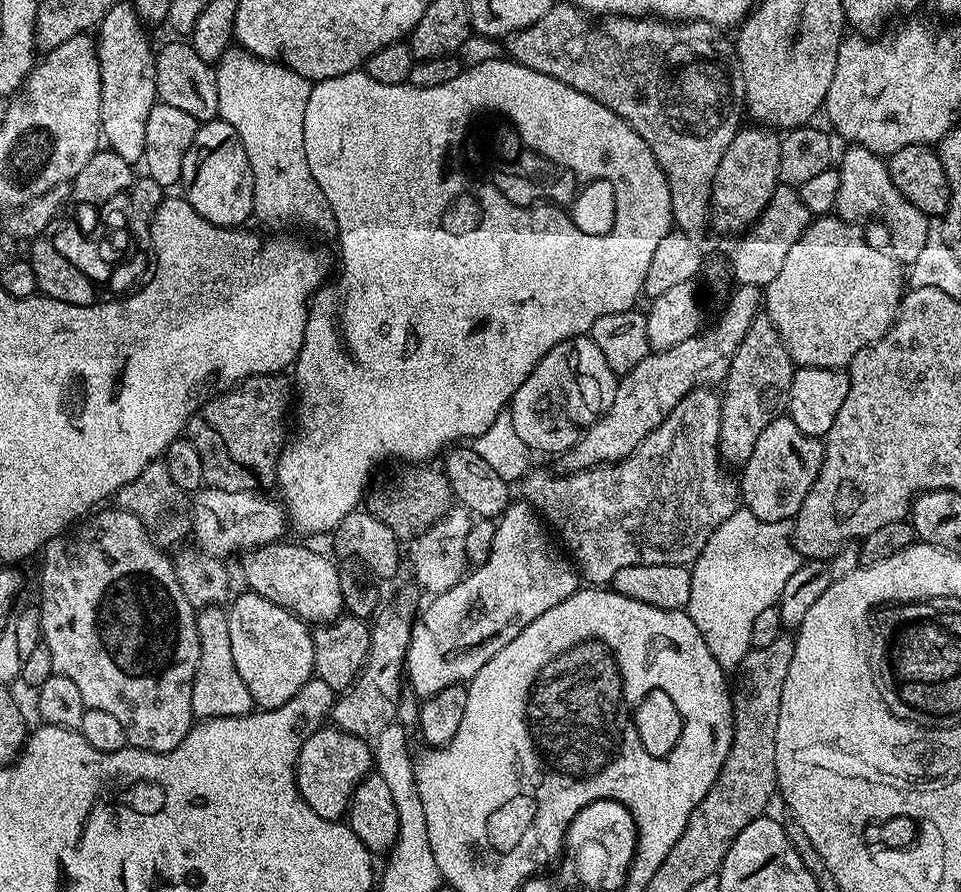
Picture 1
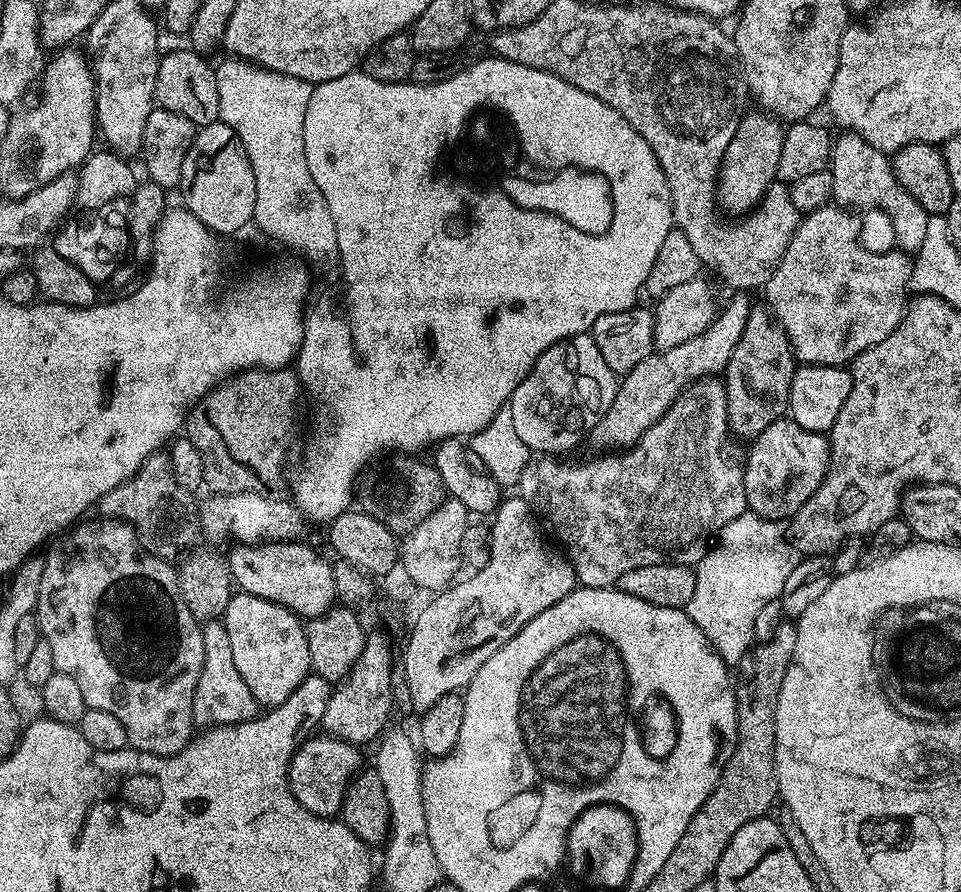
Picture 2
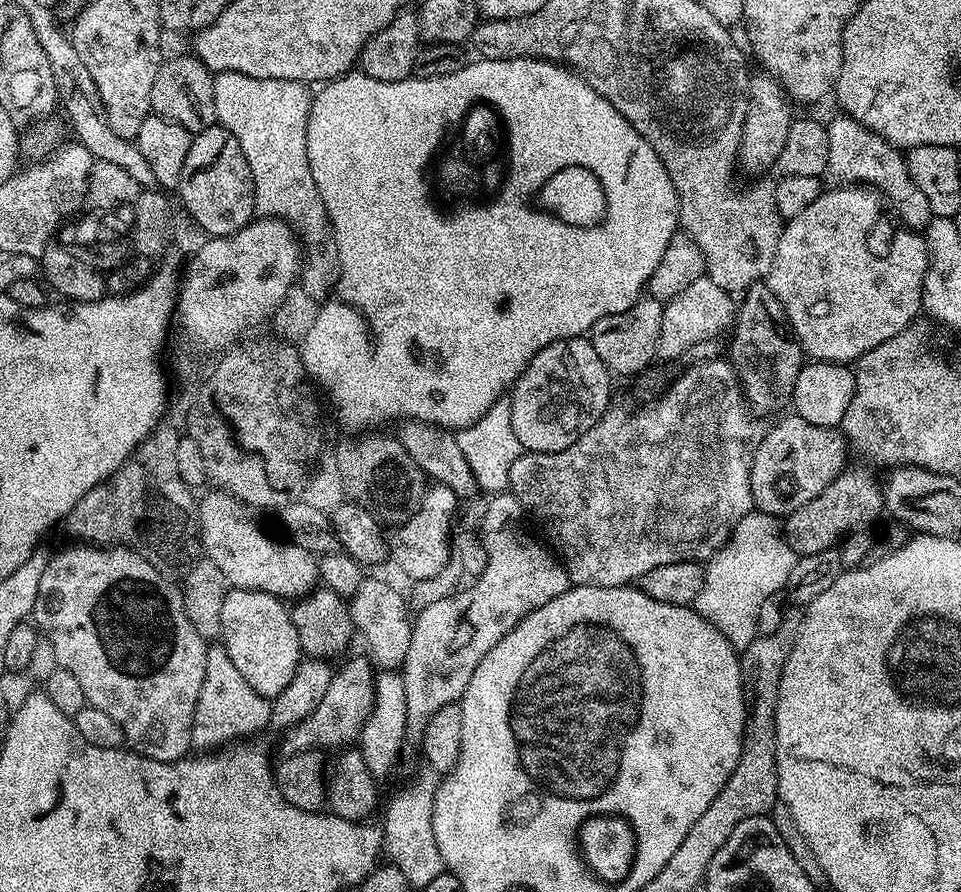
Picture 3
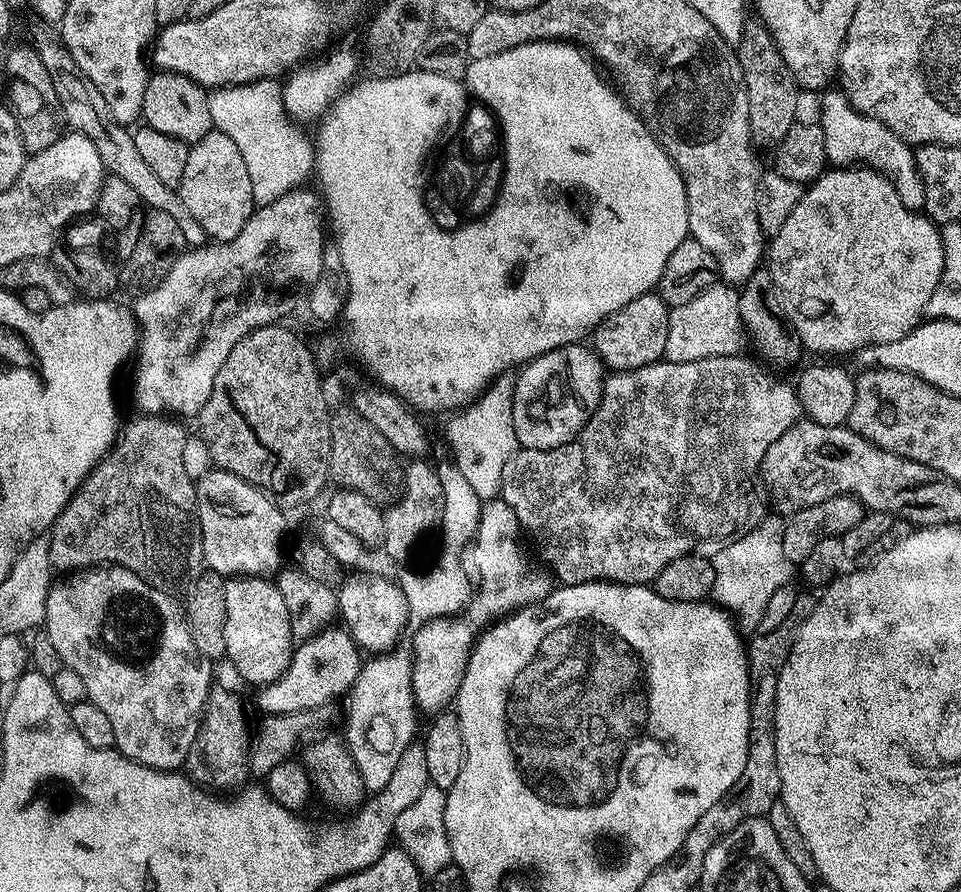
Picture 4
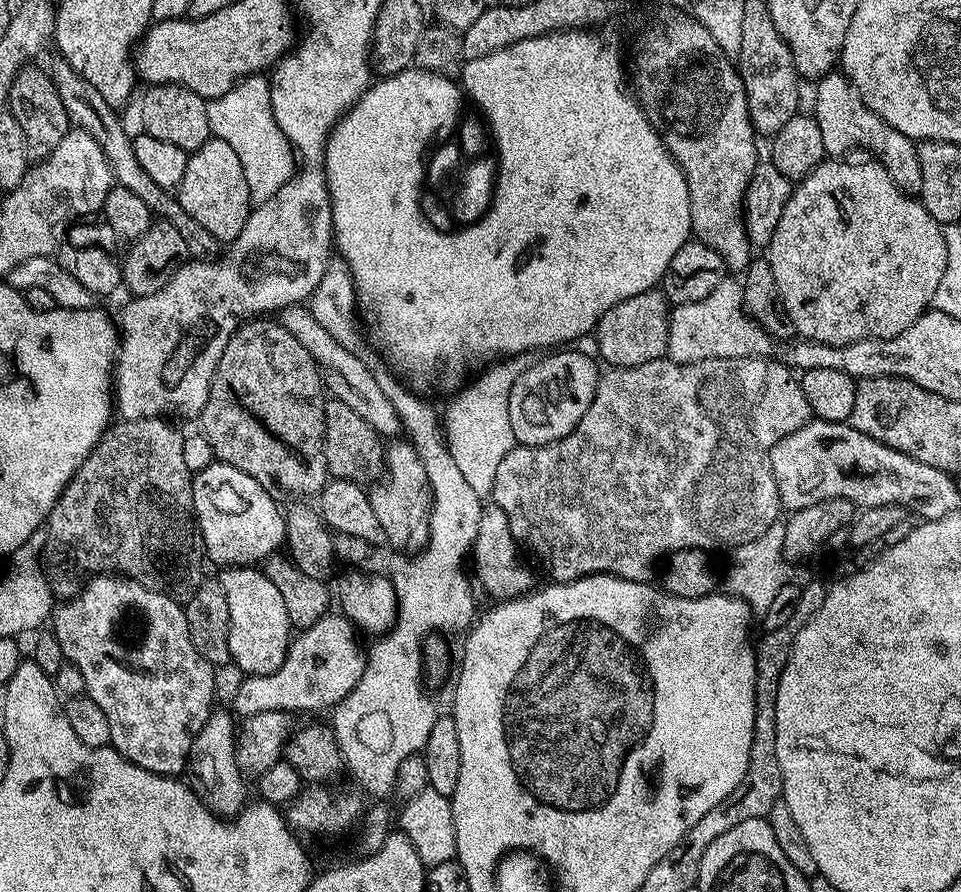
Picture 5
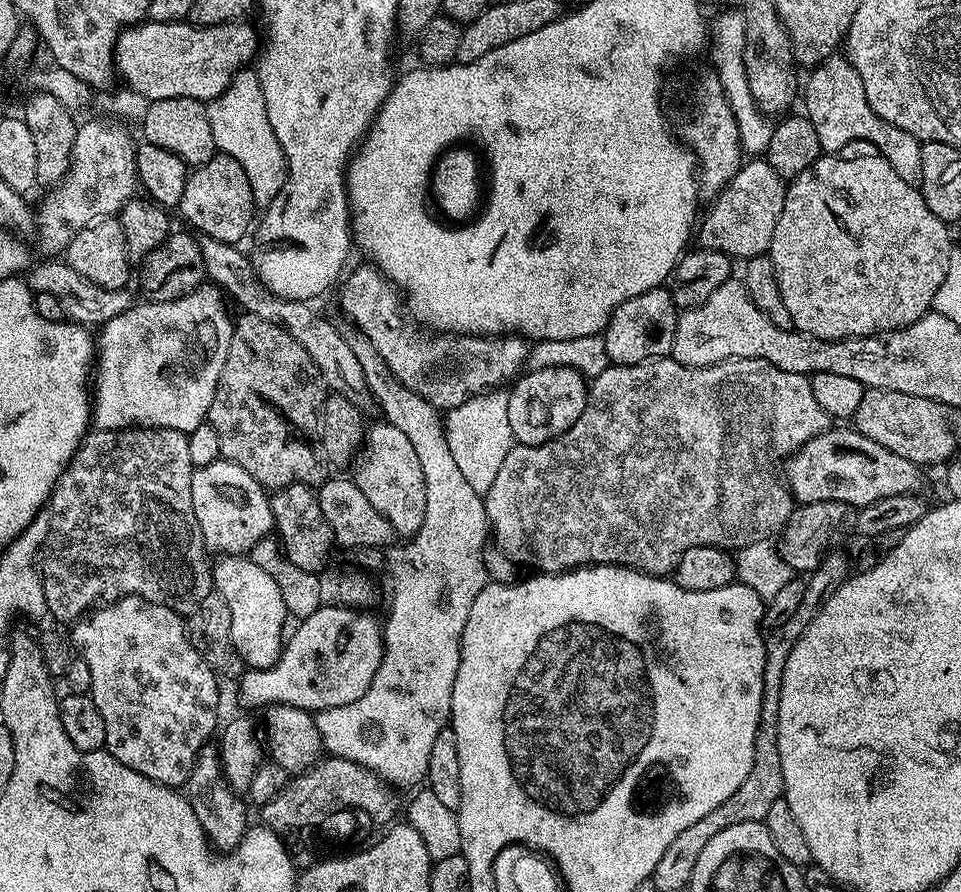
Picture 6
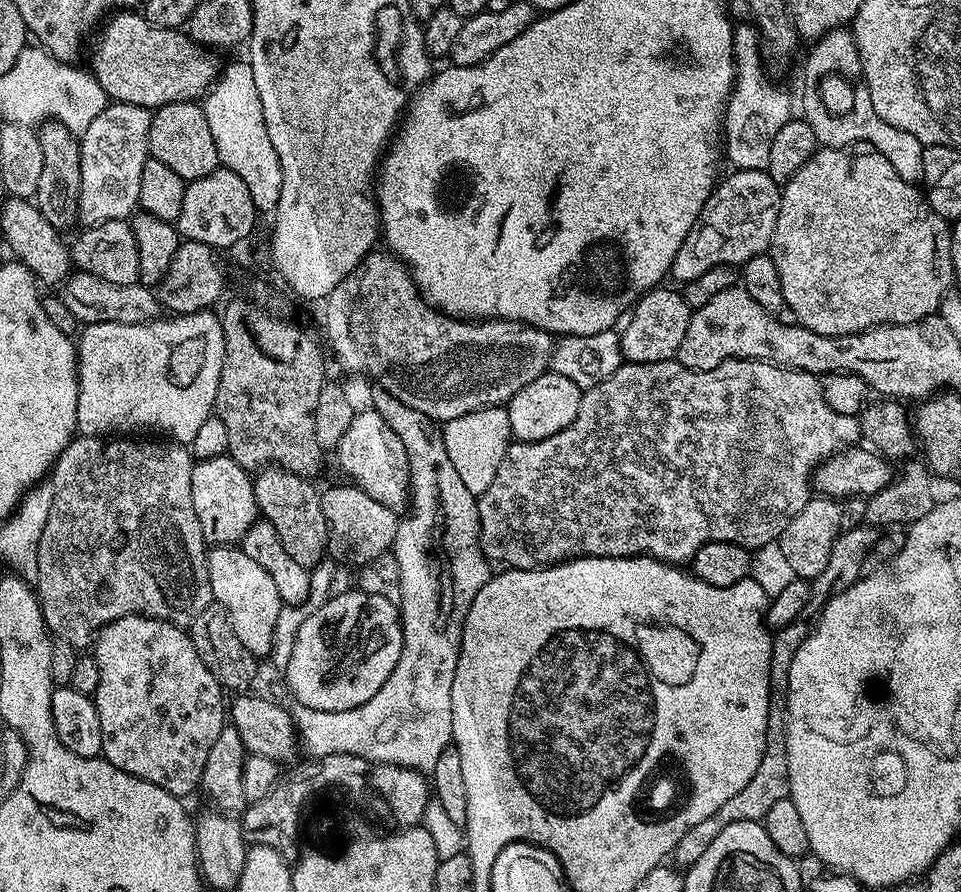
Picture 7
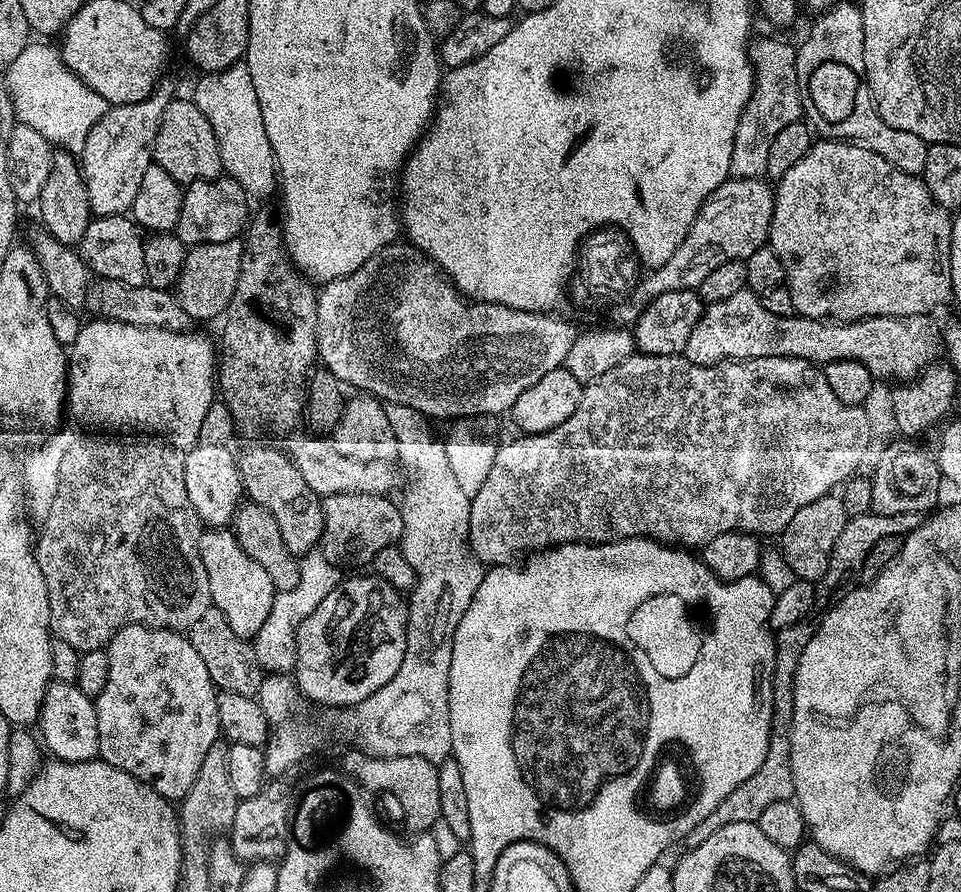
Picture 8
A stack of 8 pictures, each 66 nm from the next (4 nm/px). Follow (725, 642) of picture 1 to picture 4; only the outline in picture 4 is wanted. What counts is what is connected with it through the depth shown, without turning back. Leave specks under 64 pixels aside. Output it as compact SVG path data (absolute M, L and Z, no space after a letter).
M765 515L711 557L714 566L711 599L732 618L741 633L752 634L759 629L762 610L766 610L766 602L770 602L774 590L793 579L793 562L782 551L784 526L785 521L779 515Z

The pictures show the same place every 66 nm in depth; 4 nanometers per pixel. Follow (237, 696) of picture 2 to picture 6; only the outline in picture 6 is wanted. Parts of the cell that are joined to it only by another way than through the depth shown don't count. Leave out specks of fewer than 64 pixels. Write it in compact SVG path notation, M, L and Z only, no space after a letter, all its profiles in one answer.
M205 746L196 755L196 765L188 779L186 795L191 800L194 814L198 814L198 822L208 836L208 843L212 845L213 849L227 854L233 848L237 848L244 833L250 827L250 821L248 821L249 805L228 785L228 780L224 777L224 771L220 765L219 751L215 747Z

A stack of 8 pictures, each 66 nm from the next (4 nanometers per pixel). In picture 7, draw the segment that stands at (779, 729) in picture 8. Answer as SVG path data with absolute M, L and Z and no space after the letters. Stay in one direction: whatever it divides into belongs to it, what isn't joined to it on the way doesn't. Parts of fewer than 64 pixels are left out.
M797 622L785 628L775 629L772 637L770 674L772 675L773 685L776 685L776 687L773 687L772 697L770 698L768 725L766 726L768 741L766 742L766 750L762 754L760 769L754 774L754 778L750 778L750 782L746 782L746 786L742 786L742 790L738 790L738 794L734 794L734 798L730 798L730 802L724 803L719 810L714 810L714 814L710 814L710 818L698 822L698 826L690 826L690 830L686 830L686 834L682 834L682 839L678 841L678 846L671 854L671 859L677 869L686 870L691 864L698 862L698 858L702 858L702 854L706 851L706 846L710 846L710 842L714 842L714 838L718 838L718 834L722 834L722 830L726 830L726 826L730 826L734 822L763 821L764 815L776 803L789 799L790 774L788 773L786 742L784 741L786 692L780 686L787 685L790 662L794 658L794 654L798 654L798 646L802 646L802 642L806 642L809 631L809 625L804 625L804 622Z

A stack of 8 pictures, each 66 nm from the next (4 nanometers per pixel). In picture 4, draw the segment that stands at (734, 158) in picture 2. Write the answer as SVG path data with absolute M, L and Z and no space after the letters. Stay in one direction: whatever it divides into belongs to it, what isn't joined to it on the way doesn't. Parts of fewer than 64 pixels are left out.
M748 18L744 23L741 38L735 45L736 57L742 66L742 78L746 82L746 94L750 98L750 134L752 144L771 149L786 138L786 130L797 123L796 107L800 104L801 93L790 74L772 36L759 19Z

